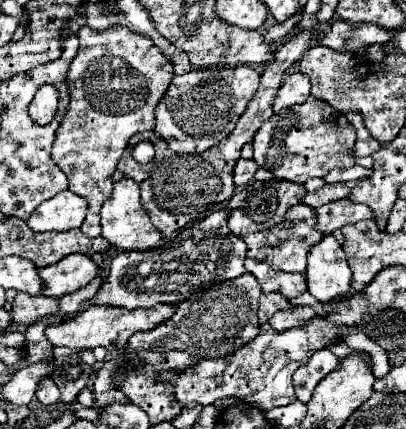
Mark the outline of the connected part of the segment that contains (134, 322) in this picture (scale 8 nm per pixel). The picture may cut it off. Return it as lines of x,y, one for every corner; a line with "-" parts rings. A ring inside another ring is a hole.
94,305
88,307
86,311
78,313
72,319
66,319
64,323
58,325
48,325
48,341
54,347
106,347
108,351
120,351
126,347
128,339
136,331
146,331
150,327
160,325
162,321
170,319
172,313
176,311
176,305
160,305
152,309
120,309
120,307
106,307
106,305

